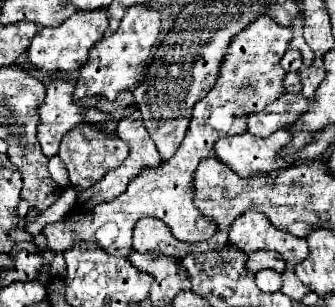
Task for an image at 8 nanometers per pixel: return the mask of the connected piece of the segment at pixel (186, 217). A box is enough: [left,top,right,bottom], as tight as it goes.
[42,17,293,275]

